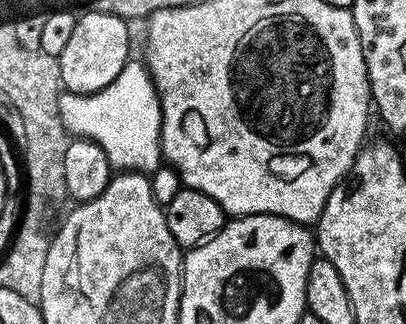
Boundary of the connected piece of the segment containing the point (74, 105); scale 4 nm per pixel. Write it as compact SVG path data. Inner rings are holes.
M129 59L118 78L102 90L90 94L65 91L58 100L60 120L66 133L102 146L113 169L153 174L162 167L160 96L147 67L137 60Z

